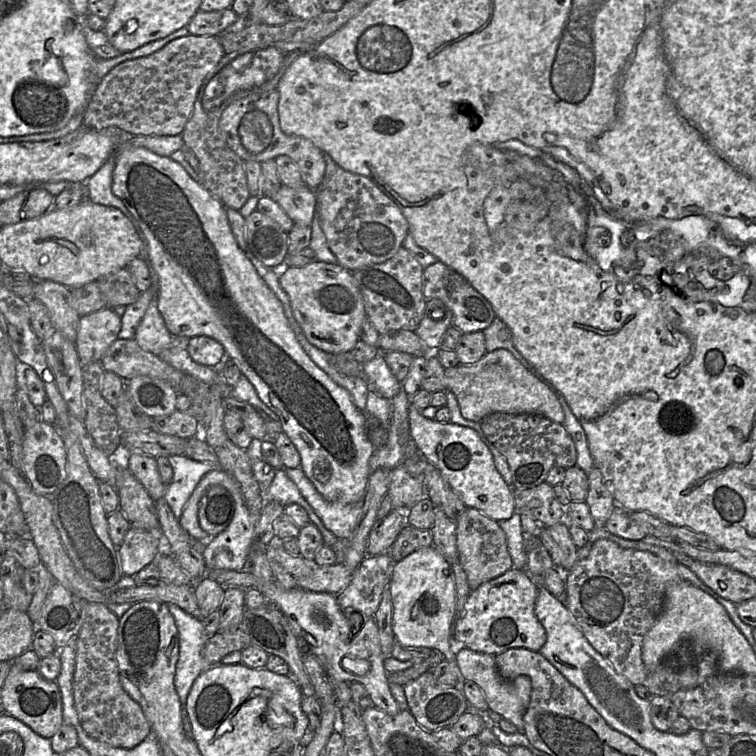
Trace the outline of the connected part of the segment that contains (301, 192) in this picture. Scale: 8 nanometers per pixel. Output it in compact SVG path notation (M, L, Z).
M281 185L273 199L294 224L311 226L316 209L316 193L308 186L291 188Z

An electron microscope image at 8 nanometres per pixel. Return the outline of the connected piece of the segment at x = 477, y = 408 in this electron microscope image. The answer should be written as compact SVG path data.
M499 348L487 352L472 365L459 364L445 369L446 388L456 396L461 414L465 419L480 422L494 412L511 414L536 414L562 424L565 414L552 390L539 375L526 369L510 351Z

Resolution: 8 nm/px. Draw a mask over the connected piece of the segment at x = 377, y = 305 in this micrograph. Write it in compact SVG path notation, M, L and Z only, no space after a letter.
M401 247L389 260L351 271L363 297L367 317L379 334L391 331L416 331L425 313L424 268L414 255Z

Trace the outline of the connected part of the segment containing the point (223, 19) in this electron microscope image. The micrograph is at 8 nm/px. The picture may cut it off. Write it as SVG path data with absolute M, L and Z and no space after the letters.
M232 7L215 12L199 10L189 22L187 28L191 35L217 36L235 23L238 17Z

